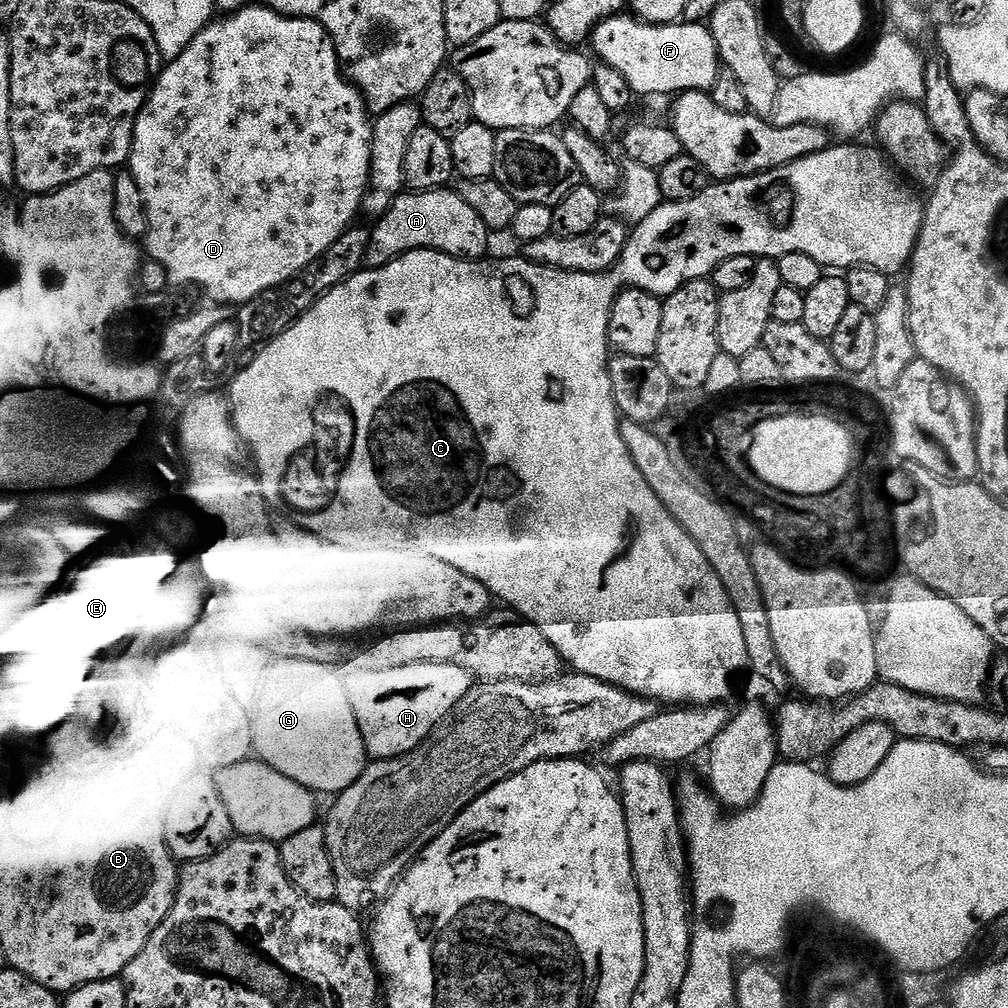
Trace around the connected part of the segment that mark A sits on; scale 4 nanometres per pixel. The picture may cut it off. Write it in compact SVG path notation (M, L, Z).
M412 190L397 198L387 212L375 221L368 251L368 264L388 264L415 248L433 248L435 252L445 252L458 257L459 260L478 260L489 255L488 239L490 233L486 222L478 218L478 213L462 199L459 191Z

